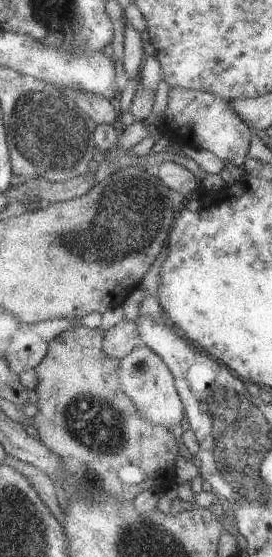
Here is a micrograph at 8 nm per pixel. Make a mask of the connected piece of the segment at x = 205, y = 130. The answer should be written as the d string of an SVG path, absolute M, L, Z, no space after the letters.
M180 86L170 87L169 100L160 119L159 128L174 143L188 144L194 147L207 149L232 165L243 168L250 139L251 127L240 117L229 104L229 100L218 97L212 92L189 90Z

